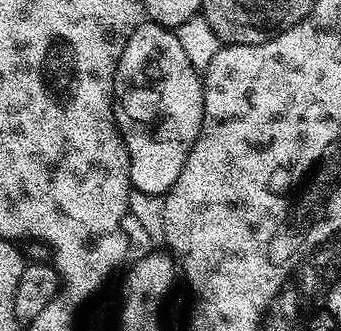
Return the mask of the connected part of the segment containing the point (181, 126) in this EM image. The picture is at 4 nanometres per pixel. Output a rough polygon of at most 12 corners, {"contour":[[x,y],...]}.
{"contour":[[147,20],[115,69],[130,185],[166,194],[203,127],[200,71]]}

